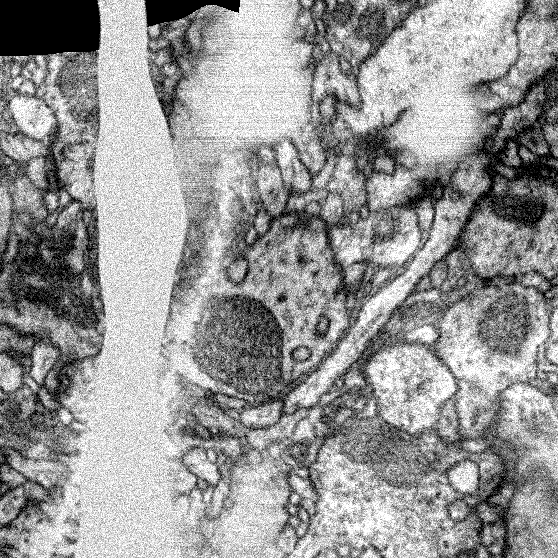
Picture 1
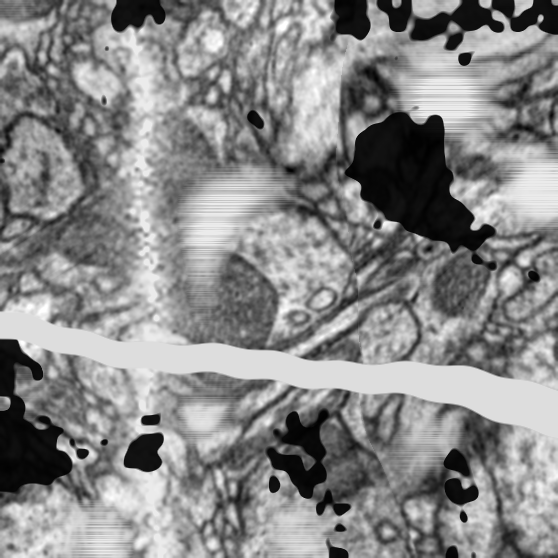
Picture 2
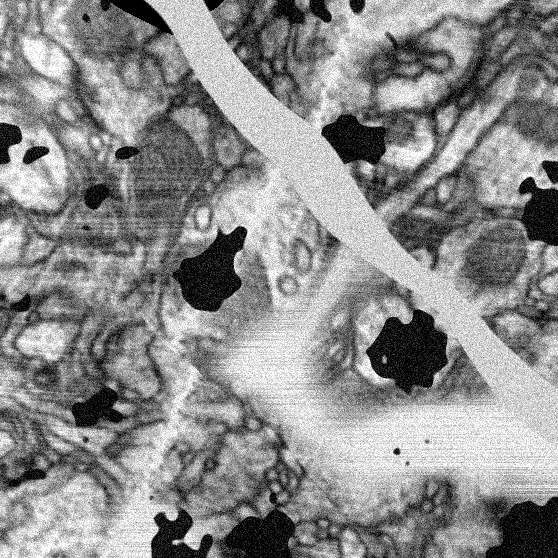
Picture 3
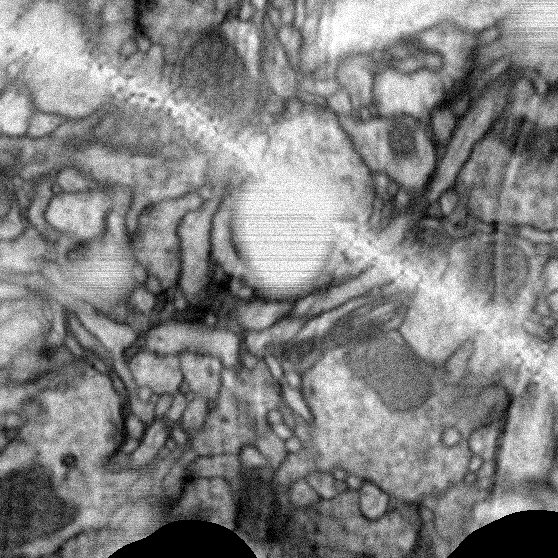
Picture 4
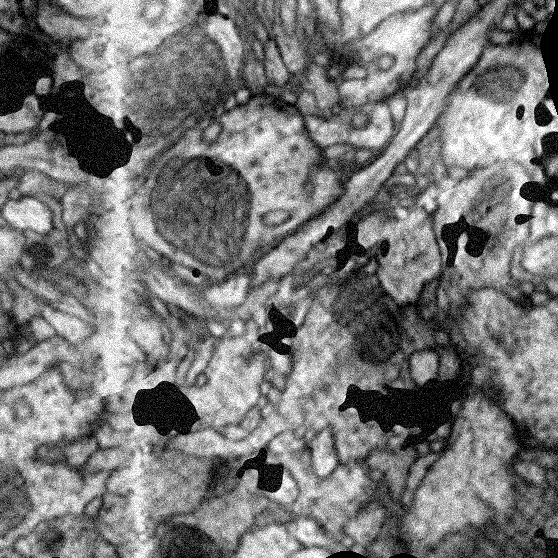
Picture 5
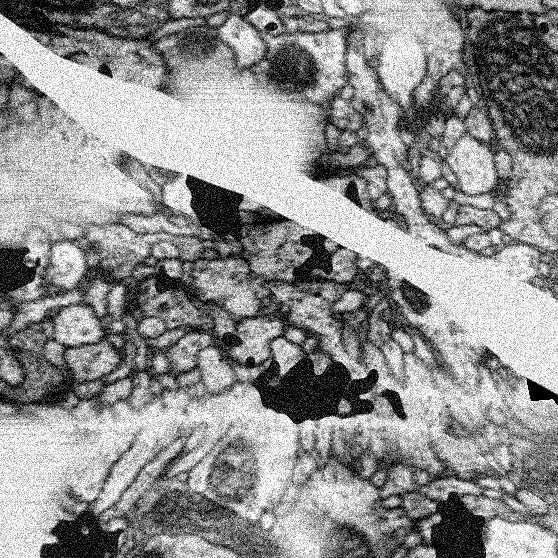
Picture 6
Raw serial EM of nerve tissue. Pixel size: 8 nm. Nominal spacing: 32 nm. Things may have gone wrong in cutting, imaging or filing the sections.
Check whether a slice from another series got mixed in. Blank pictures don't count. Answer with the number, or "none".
6

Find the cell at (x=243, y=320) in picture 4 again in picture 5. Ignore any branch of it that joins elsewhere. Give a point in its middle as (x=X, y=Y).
(x=233, y=293)

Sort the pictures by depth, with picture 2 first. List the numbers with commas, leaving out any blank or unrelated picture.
2, 4, 3, 1, 5

